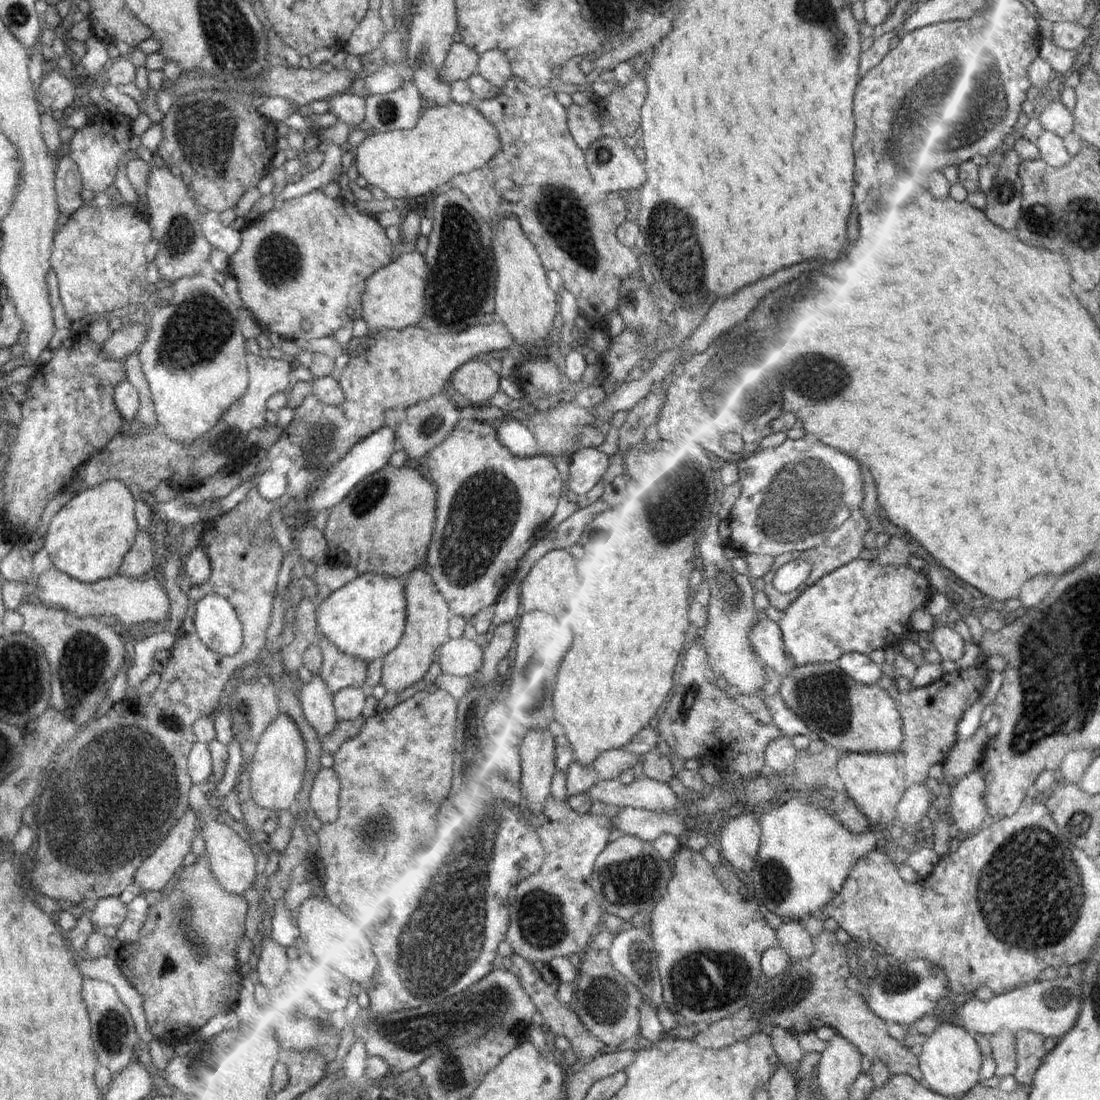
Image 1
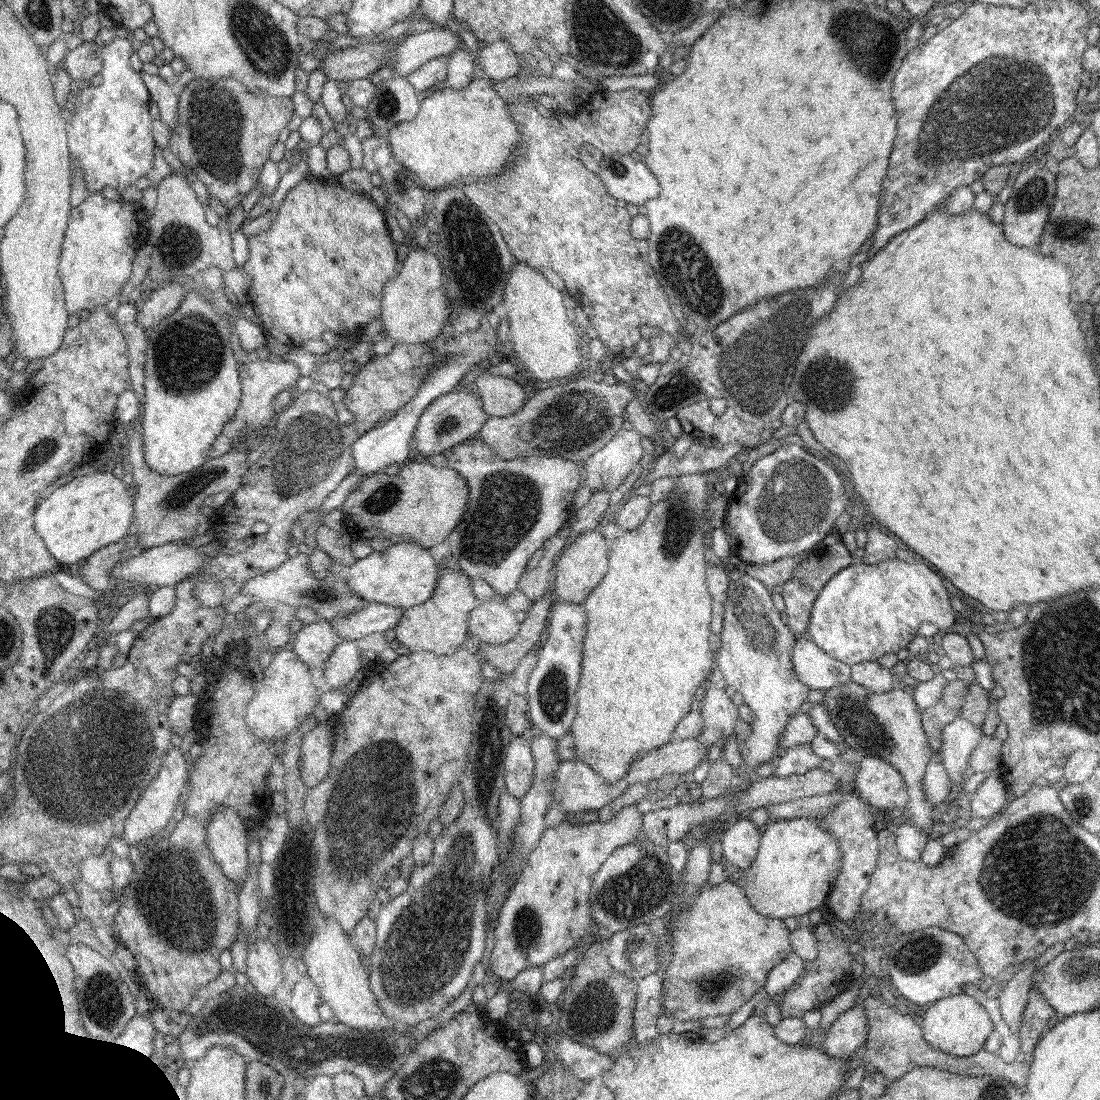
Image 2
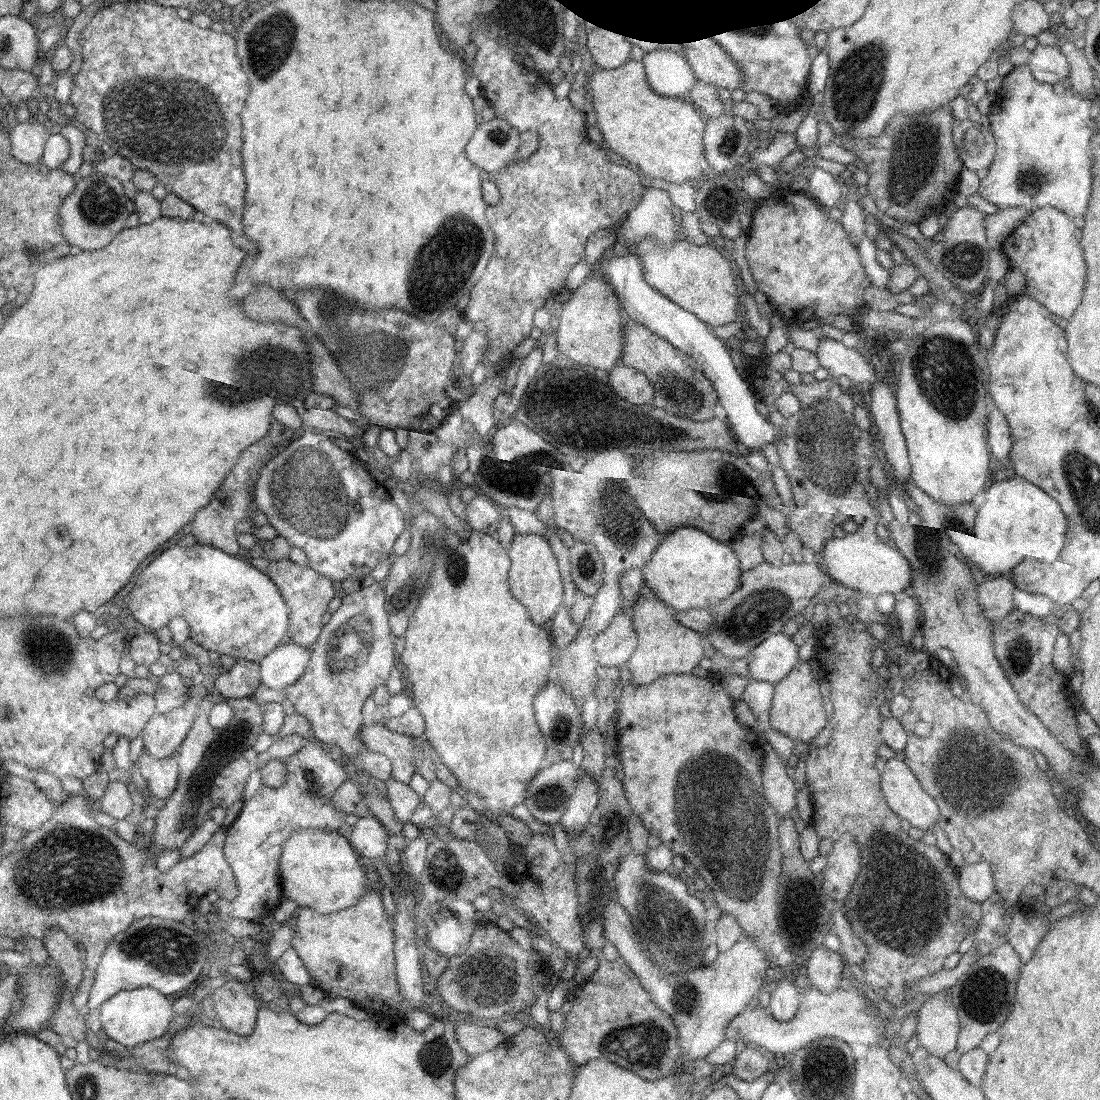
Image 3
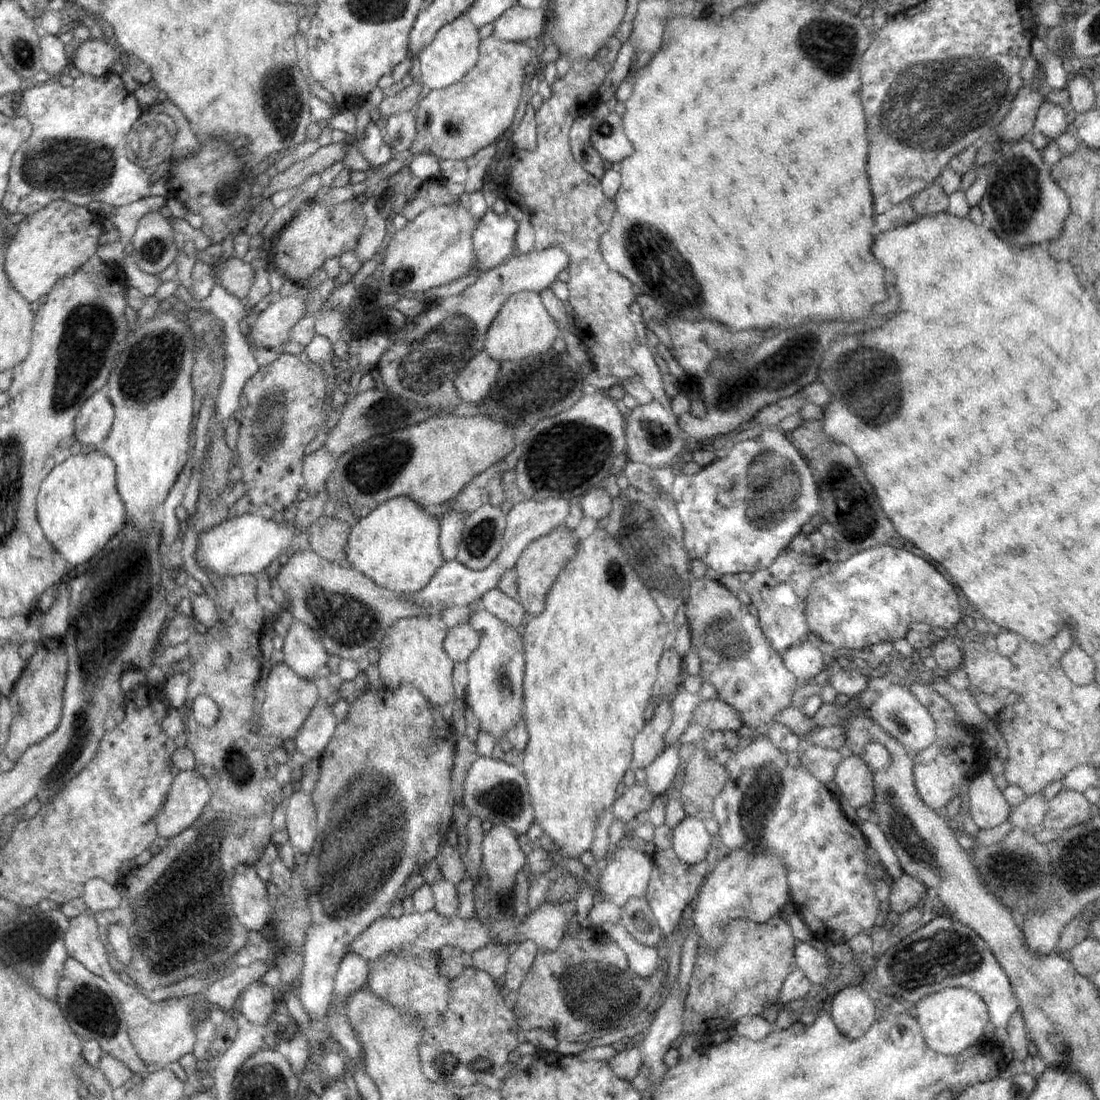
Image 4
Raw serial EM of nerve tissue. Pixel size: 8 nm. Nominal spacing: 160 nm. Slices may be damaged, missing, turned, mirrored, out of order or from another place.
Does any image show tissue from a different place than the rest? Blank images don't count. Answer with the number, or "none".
none

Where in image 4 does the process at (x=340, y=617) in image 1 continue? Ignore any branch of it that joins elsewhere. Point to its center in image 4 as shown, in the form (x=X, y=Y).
(x=399, y=546)

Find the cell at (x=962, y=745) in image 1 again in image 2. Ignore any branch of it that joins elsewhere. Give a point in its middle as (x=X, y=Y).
(x=987, y=757)

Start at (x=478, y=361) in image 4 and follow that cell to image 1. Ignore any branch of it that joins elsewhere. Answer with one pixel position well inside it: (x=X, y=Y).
(x=478, y=382)

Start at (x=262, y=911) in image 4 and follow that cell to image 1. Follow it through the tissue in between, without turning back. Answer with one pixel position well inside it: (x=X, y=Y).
(x=232, y=859)

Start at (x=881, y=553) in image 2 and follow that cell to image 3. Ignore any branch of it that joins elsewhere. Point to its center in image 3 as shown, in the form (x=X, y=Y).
(x=213, y=525)

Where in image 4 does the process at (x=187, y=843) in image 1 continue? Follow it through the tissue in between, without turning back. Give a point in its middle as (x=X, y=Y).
(x=188, y=799)

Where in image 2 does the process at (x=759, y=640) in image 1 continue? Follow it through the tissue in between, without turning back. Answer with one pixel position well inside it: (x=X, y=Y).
(x=814, y=667)

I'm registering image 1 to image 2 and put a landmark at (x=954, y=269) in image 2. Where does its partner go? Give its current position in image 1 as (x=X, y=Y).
(x=953, y=254)

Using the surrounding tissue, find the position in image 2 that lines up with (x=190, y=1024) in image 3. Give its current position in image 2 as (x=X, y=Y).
(x=897, y=1028)

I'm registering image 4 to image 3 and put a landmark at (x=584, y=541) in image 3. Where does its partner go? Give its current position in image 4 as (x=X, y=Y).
(x=490, y=527)

